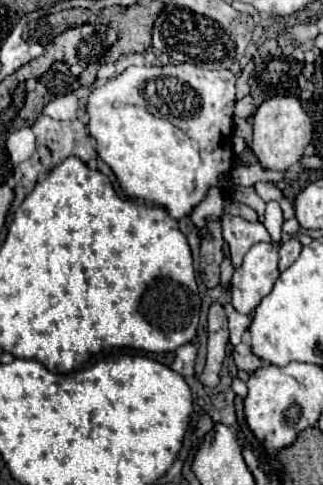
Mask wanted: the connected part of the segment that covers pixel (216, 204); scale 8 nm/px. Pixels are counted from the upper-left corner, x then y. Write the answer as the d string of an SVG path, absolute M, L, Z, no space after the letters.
M210 188L206 198L194 208L192 212L192 222L196 224L196 228L202 232L202 226L206 224L206 218L218 218L222 214L222 206L224 206L224 196L218 188Z

